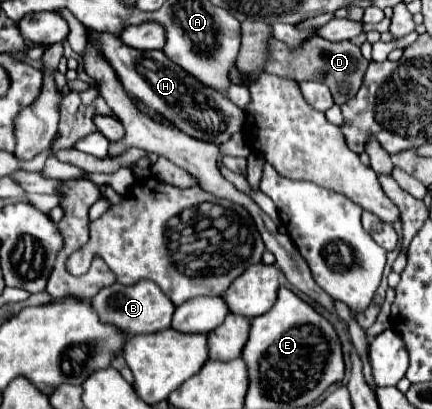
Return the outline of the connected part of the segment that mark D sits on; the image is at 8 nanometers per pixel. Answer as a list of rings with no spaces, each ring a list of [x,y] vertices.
[[[320,36],[310,38],[304,42],[304,46],[300,50],[290,50],[286,48],[286,44],[272,40],[272,50],[270,50],[270,58],[266,64],[266,70],[270,74],[278,74],[278,76],[292,76],[298,82],[304,80],[316,80],[322,82],[330,88],[332,98],[338,106],[342,106],[344,102],[348,102],[352,96],[356,96],[356,92],[360,90],[360,84],[364,80],[364,72],[368,68],[368,60],[360,54],[360,48],[354,46],[352,42],[344,40],[344,42],[328,42]]]

